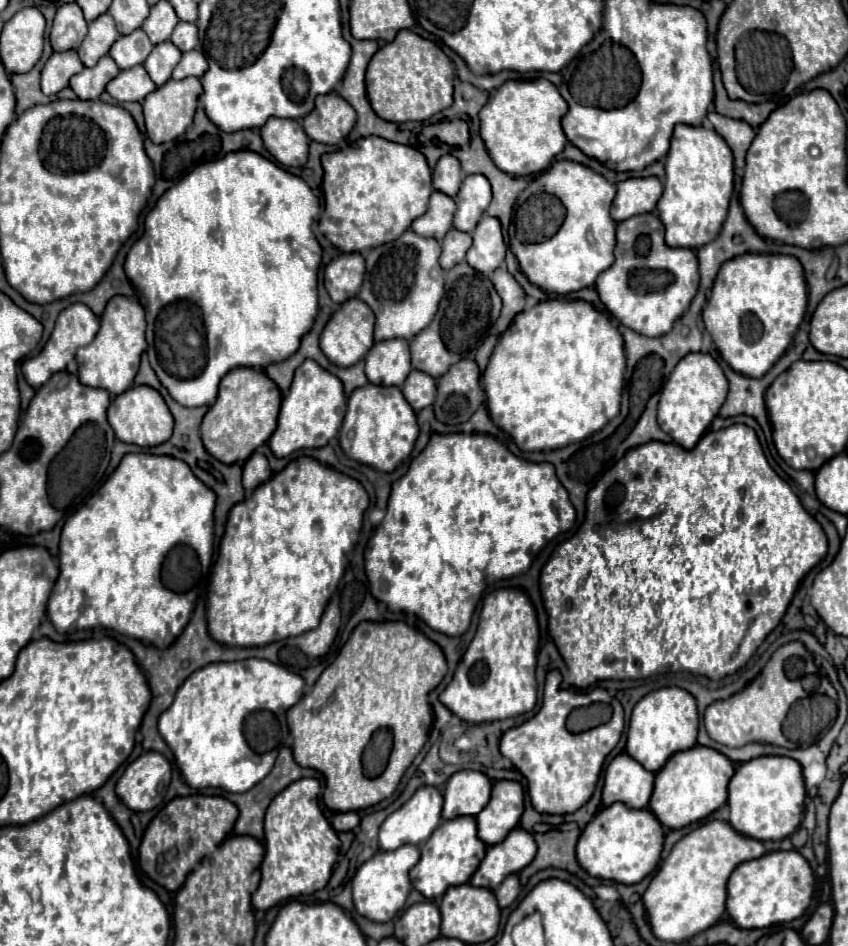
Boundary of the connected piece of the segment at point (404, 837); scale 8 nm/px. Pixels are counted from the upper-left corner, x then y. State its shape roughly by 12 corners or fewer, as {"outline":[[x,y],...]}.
{"outline":[[417,789],[379,829],[379,847],[419,845],[441,823],[443,793]]}

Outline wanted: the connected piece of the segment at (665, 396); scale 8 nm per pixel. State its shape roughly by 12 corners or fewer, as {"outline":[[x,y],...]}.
{"outline":[[687,353],[659,399],[659,427],[691,449],[727,397],[709,353]]}

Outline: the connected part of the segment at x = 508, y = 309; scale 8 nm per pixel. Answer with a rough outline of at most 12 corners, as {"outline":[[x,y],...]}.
{"outline":[[505,267],[495,269],[493,281],[503,299],[499,333],[525,309],[525,291]]}

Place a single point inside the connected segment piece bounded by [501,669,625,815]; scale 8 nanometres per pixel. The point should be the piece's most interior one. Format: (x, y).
(562, 768)

